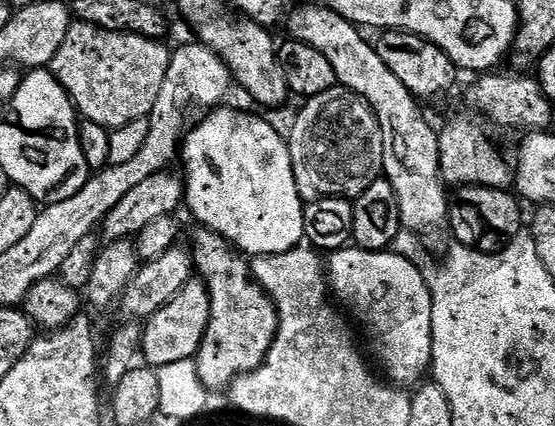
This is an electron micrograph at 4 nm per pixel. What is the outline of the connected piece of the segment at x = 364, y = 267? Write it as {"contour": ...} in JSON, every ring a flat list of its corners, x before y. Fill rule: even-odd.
{"contour":[[393,250,349,251,334,251,330,255,333,257,329,264,327,260,327,280,332,295,336,299,338,296,365,327,365,332,373,343,373,352,381,363,380,371,394,385,416,385,424,377,421,375,430,371,433,362,431,294,426,273,421,273,409,261,408,255,396,251,393,253]]}

